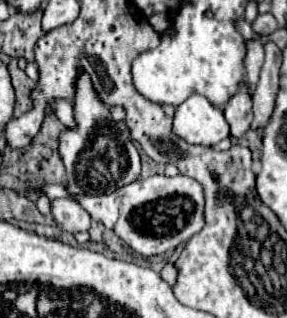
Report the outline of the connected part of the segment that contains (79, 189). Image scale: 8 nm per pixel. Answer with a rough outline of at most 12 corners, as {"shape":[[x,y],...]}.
{"shape":[[77,74],[75,128],[61,130],[65,184],[45,196],[109,194],[141,174],[127,124]]}

